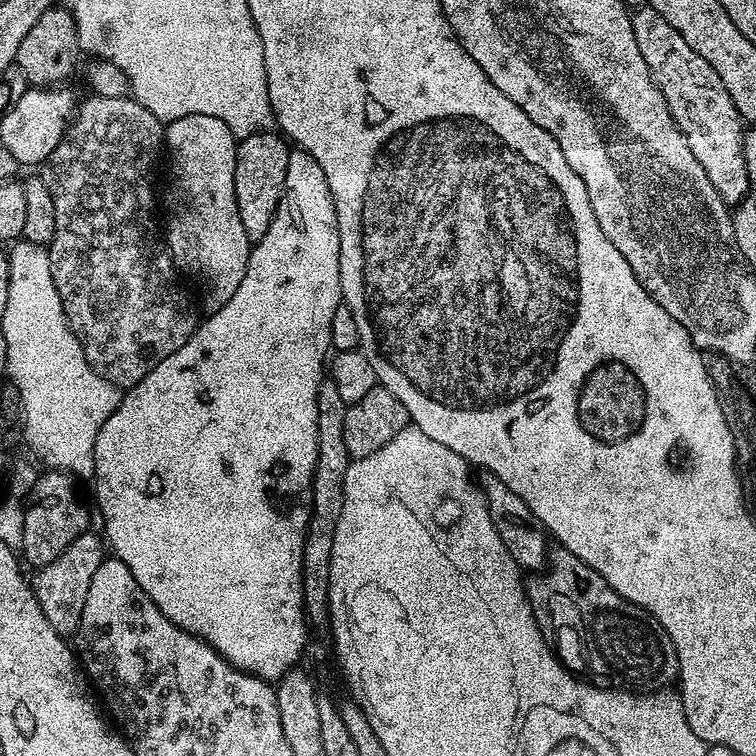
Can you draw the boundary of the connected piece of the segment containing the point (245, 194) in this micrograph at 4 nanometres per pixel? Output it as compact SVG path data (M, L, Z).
M276 130L250 134L237 143L234 194L242 226L246 226L246 234L253 242L260 240L266 234L266 230L270 230L270 222L274 222L278 202L284 193L289 151L289 141Z

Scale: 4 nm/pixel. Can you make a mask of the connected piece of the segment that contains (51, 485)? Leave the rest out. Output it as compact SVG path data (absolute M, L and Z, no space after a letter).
M44 470L41 473L32 488L32 496L36 501L29 503L24 509L22 556L27 563L28 560L32 563L33 569L54 562L54 558L58 558L58 554L62 554L62 550L66 550L66 546L74 542L74 538L90 528L88 512L76 493L77 481L66 472Z

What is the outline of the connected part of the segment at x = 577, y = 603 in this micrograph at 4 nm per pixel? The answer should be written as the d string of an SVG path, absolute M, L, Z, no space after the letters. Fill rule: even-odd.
M562 546L553 547L550 567L531 579L526 587L534 618L552 645L553 652L569 672L582 674L583 679L598 688L613 690L664 690L677 683L680 663L674 642L670 642L670 634L666 634L666 630L662 630L660 623L642 610L642 606L622 598L622 594L610 587L602 574L586 566L582 558L570 554L570 550Z

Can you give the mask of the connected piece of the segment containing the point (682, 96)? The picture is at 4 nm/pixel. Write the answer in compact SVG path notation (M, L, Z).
M641 6L631 13L631 18L638 50L646 61L656 89L666 98L666 106L686 138L686 146L690 146L694 158L698 158L714 190L722 194L724 203L729 206L741 203L749 195L750 178L744 157L746 124L740 119L734 98L730 98L726 86L722 86L722 78L714 74L710 62L706 62L702 54L694 54L686 38L682 38L658 10Z

